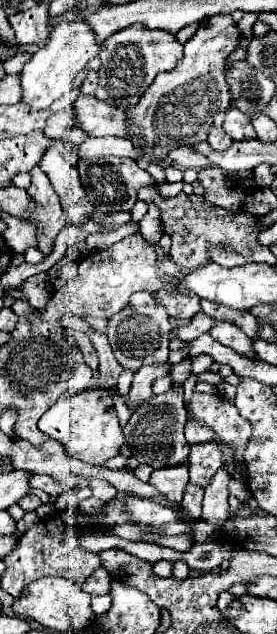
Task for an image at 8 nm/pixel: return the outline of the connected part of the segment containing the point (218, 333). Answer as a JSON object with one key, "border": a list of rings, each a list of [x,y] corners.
{"border":[[[216,322],[216,324],[208,330],[208,334],[210,334],[214,340],[218,340],[220,344],[236,350],[238,354],[244,354],[244,356],[248,356],[248,358],[256,358],[256,354],[252,352],[252,340],[250,340],[238,326],[234,326],[234,324],[230,324],[230,322]]]}

